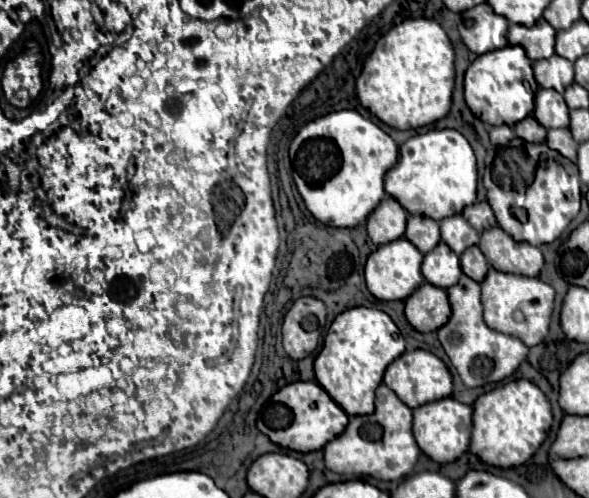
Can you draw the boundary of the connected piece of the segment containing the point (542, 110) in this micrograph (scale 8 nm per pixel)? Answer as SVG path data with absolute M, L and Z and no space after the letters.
M541 88L535 96L533 116L541 126L549 128L567 128L569 126L569 108L563 94Z

